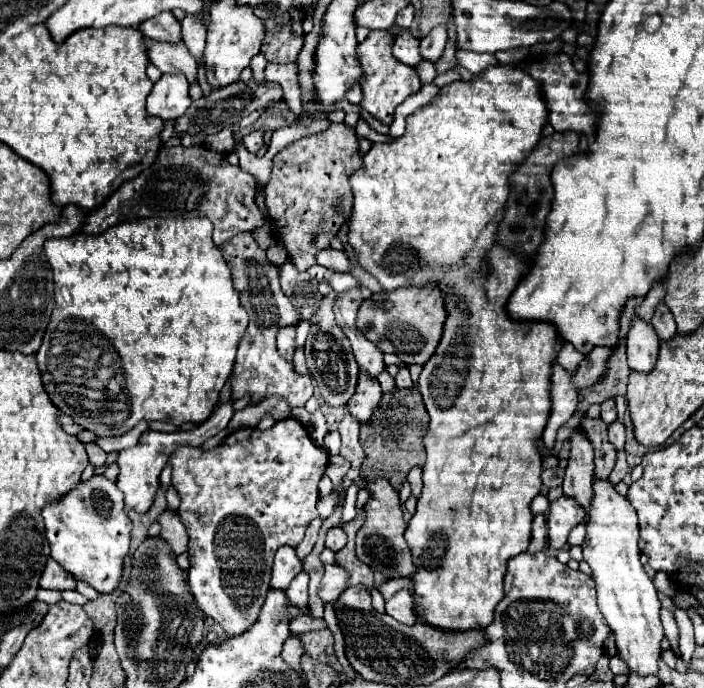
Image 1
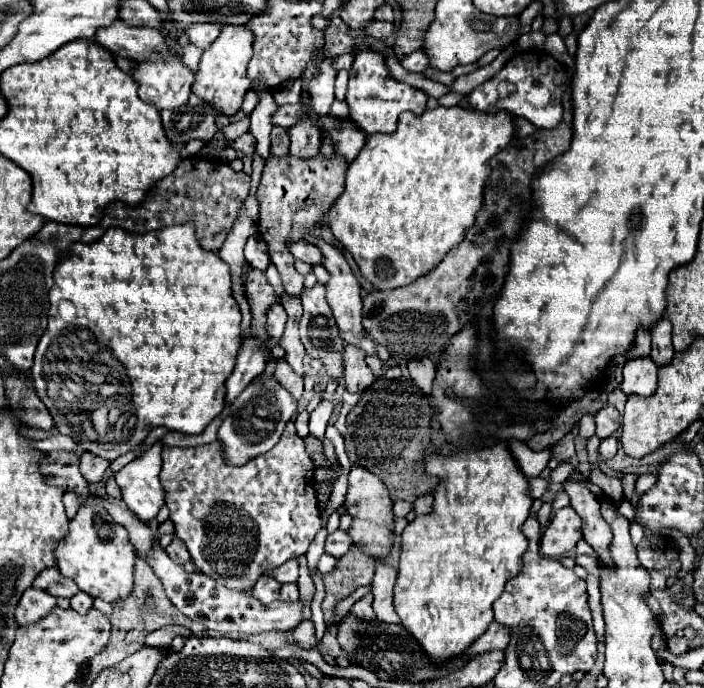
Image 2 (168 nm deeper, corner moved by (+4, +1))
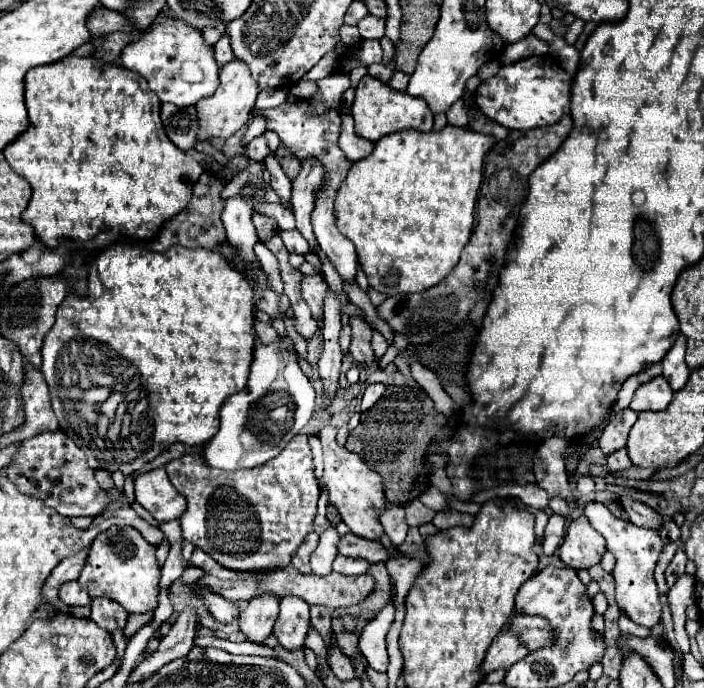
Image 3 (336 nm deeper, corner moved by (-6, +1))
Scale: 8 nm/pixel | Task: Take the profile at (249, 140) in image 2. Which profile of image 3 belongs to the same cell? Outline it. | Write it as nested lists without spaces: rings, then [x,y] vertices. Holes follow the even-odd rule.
[[[261,135],[261,137],[255,137],[249,145],[247,145],[247,151],[245,155],[257,163],[263,163],[263,159],[269,155],[269,147],[267,147],[267,139]]]

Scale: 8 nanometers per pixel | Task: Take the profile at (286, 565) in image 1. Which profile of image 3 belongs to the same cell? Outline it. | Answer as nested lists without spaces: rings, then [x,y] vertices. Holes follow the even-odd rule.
[[[255,597],[245,603],[239,615],[239,629],[247,641],[263,645],[271,635],[279,613],[279,597]]]

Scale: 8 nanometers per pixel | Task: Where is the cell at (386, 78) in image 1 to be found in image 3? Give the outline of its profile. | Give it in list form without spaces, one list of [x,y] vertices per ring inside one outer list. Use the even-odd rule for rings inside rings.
[[[369,75],[363,77],[363,81],[355,89],[351,115],[355,119],[355,133],[373,143],[379,141],[383,135],[389,135],[395,131],[405,131],[405,129],[431,131],[433,127],[433,113],[427,109],[425,101],[419,101],[419,97],[407,97],[407,93],[395,93],[393,89],[389,89],[389,85]]]

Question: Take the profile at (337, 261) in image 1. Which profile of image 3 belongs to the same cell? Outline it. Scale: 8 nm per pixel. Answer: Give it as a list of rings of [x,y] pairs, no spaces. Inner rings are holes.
[[[287,229],[287,231],[279,231],[285,247],[289,253],[299,253],[299,255],[305,255],[309,253],[309,245],[307,241],[301,237],[301,233],[297,229]]]

